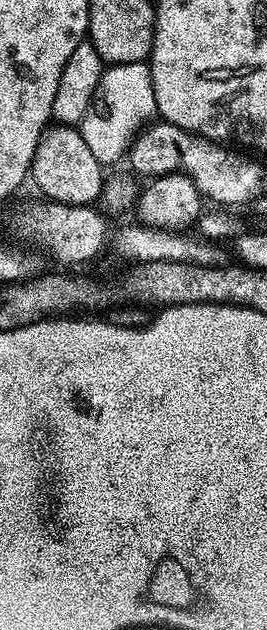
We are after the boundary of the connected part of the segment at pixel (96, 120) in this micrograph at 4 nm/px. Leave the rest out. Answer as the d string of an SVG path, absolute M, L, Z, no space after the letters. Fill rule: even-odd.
M149 63L112 64L102 73L92 102L82 119L80 131L89 149L92 150L93 157L103 166L109 166L116 163L121 156L123 159L127 155L134 136L155 112Z

